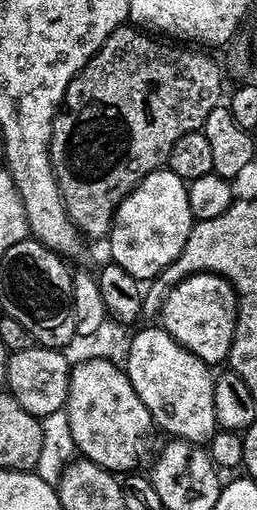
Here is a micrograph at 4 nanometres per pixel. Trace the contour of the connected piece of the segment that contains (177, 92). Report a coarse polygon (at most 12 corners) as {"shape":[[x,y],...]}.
{"shape":[[134,25],[68,85],[50,160],[105,240],[219,106],[222,71]]}

